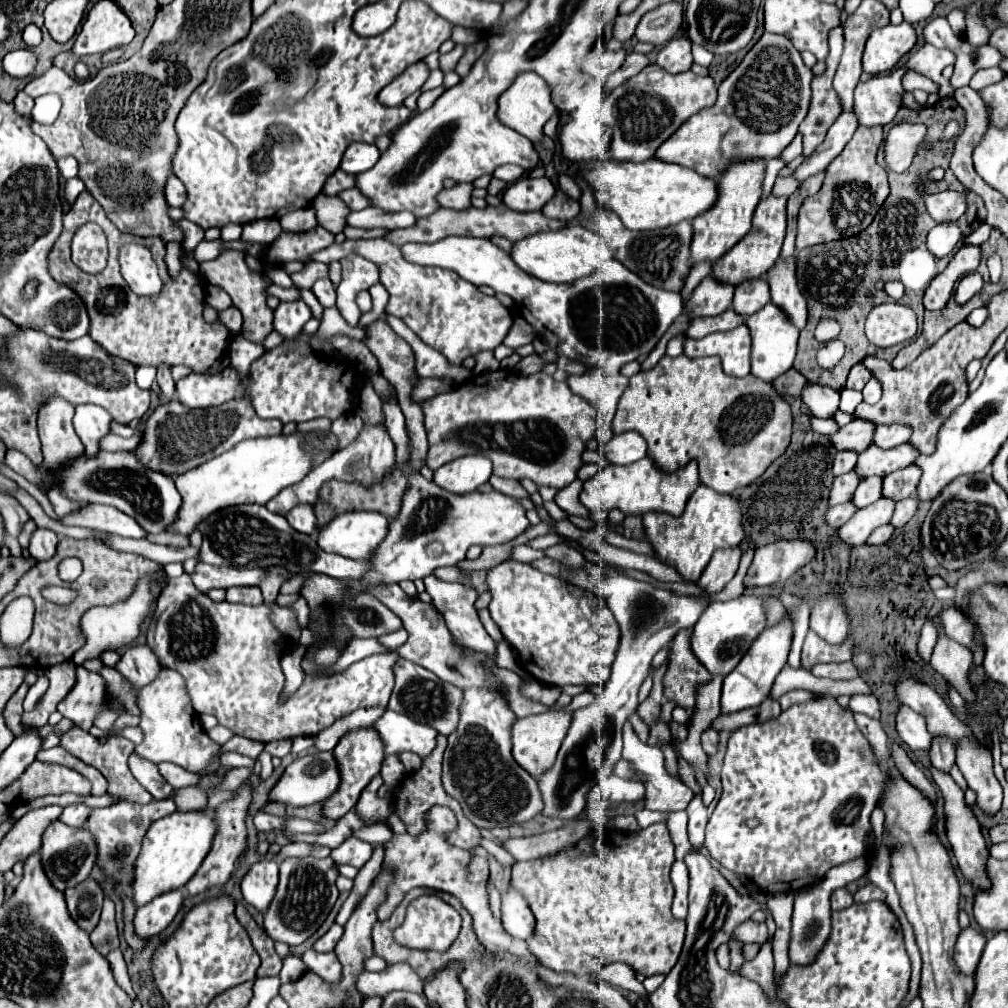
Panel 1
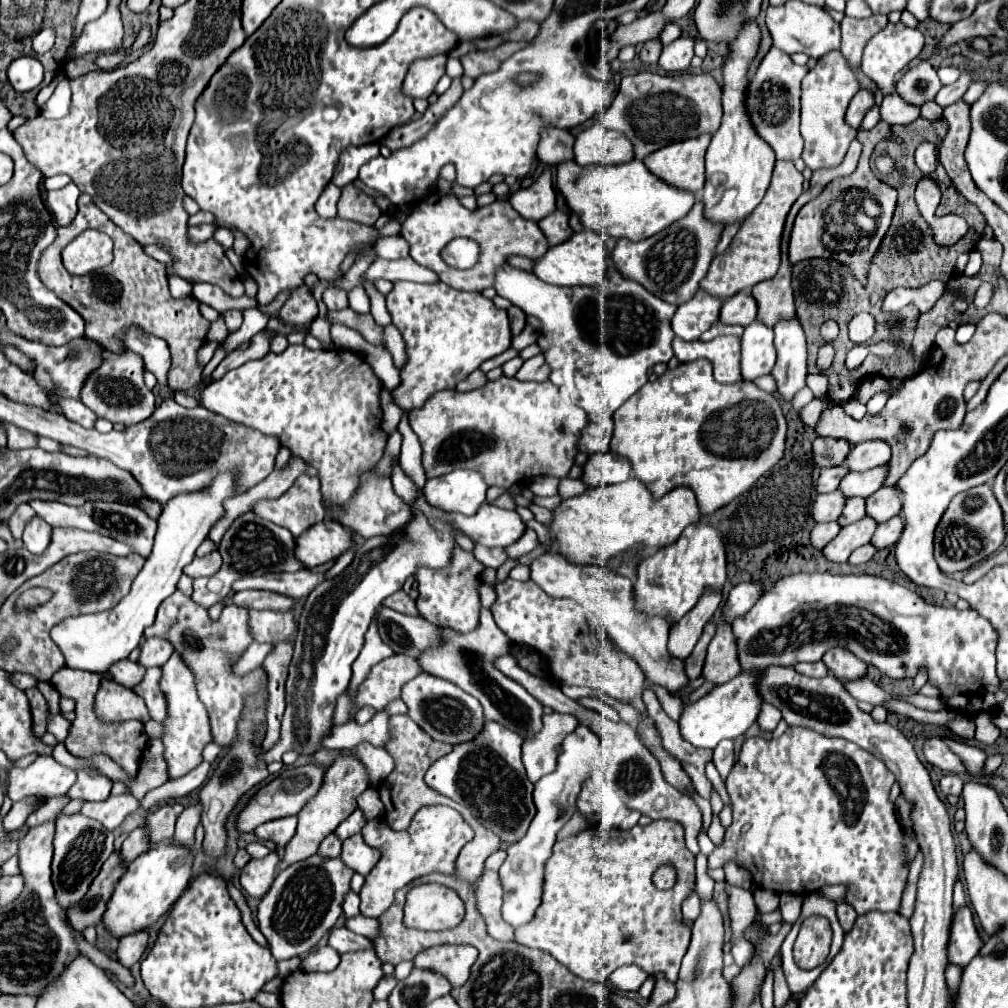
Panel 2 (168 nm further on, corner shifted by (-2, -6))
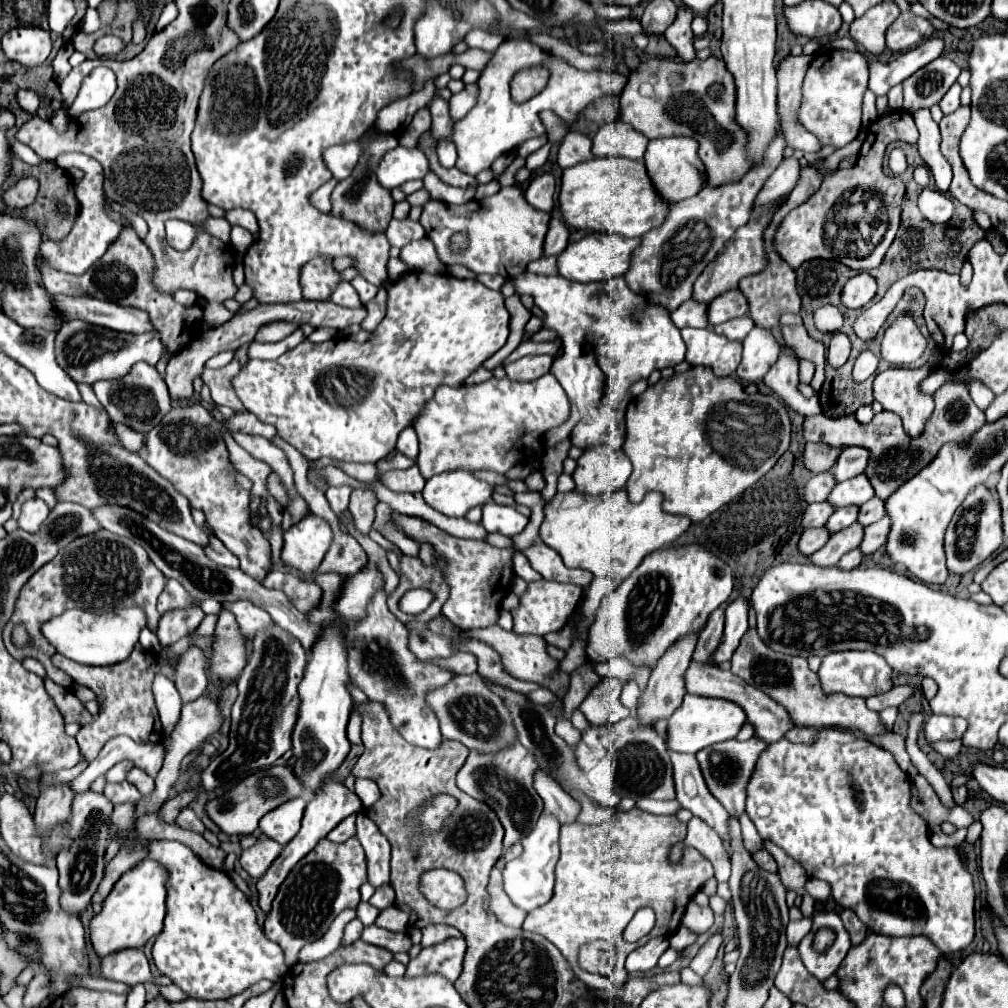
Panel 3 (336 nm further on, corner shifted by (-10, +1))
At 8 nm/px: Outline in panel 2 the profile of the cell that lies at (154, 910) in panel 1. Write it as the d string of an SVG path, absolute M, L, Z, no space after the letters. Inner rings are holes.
M140 930L134 934L128 934L124 938L120 938L120 946L118 946L118 962L126 968L130 968L134 962L140 960L140 956L144 954L148 946L148 930Z

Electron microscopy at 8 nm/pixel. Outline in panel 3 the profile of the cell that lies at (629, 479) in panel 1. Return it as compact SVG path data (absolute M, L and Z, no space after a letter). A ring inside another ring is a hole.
M624 489L598 497L570 491L556 493L544 505L540 539L560 553L566 567L580 567L594 577L608 577L614 585L620 585L646 555L672 545L688 525L688 517L662 511L660 493L646 493L642 503L634 505Z

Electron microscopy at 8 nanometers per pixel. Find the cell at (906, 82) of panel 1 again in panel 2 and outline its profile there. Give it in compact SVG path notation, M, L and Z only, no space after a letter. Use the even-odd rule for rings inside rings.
M918 62L912 66L896 84L896 92L910 104L922 106L926 100L932 100L942 88L936 70L928 62Z

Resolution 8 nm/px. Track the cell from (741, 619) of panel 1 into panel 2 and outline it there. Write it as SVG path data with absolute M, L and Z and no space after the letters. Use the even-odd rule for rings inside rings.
M790 574L778 580L740 620L732 622L732 634L738 650L738 662L742 672L766 666L794 666L798 662L816 662L828 648L842 646L856 652L860 660L876 666L890 678L914 678L918 668L926 666L930 682L942 692L942 700L948 708L962 714L978 714L982 710L994 712L1006 698L1000 690L996 676L996 630L992 624L972 610L956 610L944 606L926 604L914 590L908 590L886 578L868 574Z

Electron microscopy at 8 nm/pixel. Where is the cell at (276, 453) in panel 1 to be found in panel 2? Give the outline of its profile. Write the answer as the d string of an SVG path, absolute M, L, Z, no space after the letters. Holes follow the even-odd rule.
M228 470L218 474L206 488L174 496L164 504L158 518L154 548L144 568L134 578L130 592L106 612L66 618L52 628L52 640L62 650L66 666L102 674L110 664L128 658L128 654L142 642L144 628L154 624L158 606L176 590L182 568L194 560L196 548L206 540L210 528L224 516L224 500L238 496L238 486L238 470Z

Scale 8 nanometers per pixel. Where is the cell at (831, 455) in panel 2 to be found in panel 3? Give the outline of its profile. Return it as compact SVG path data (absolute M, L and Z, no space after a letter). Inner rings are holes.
M806 443L804 449L804 467L810 469L810 473L824 473L830 471L840 455L840 449L832 449L820 443Z

